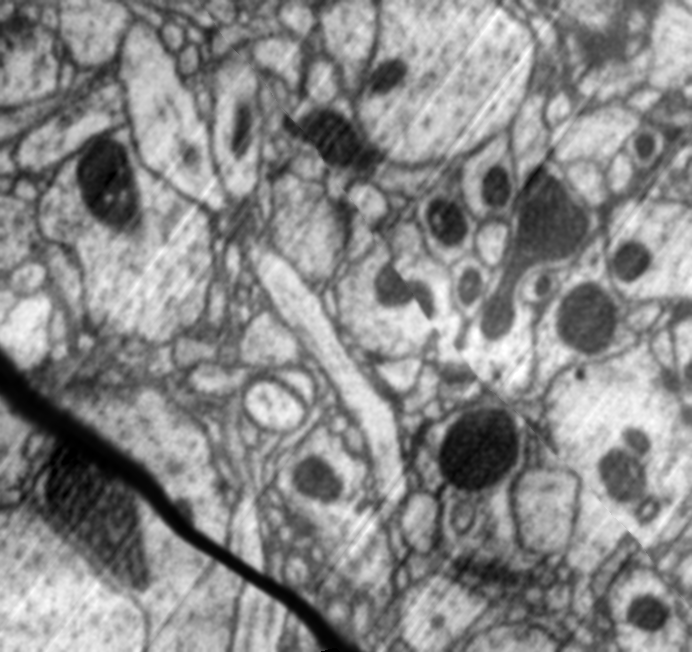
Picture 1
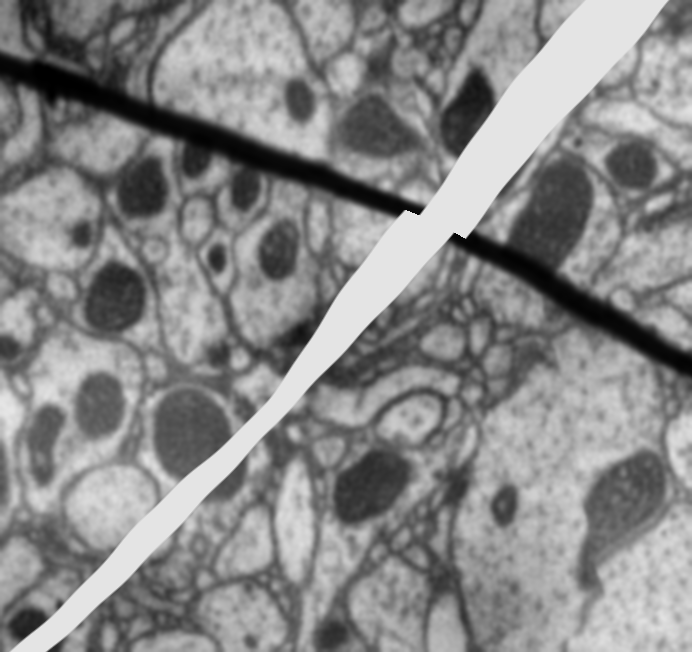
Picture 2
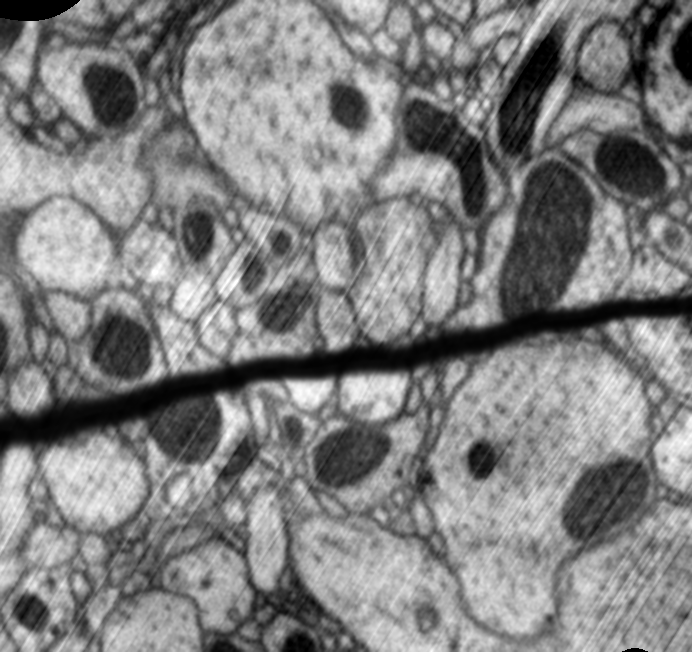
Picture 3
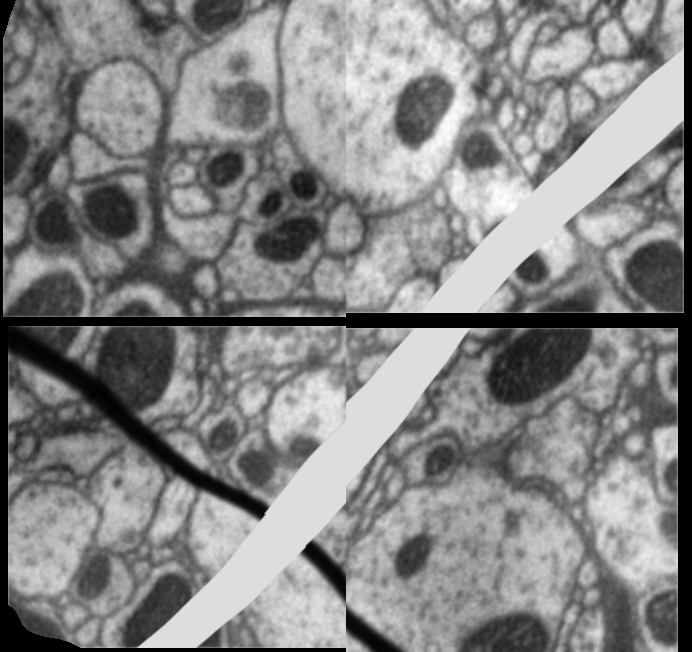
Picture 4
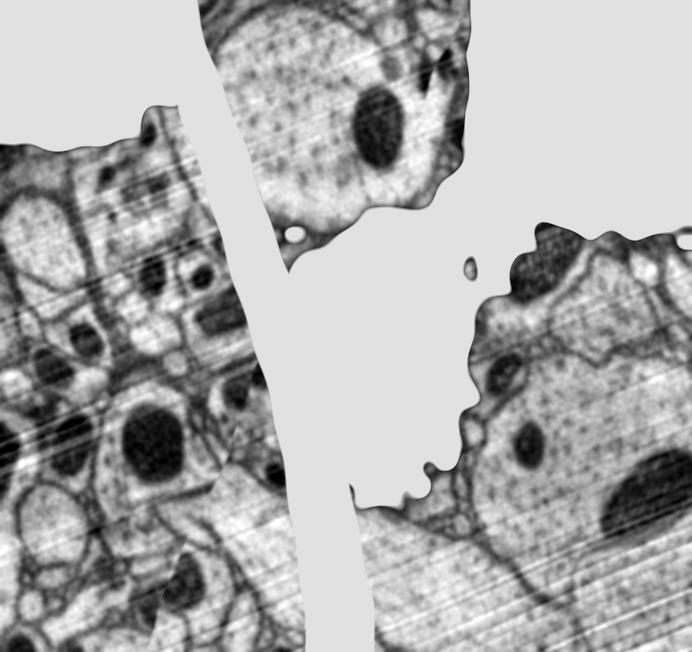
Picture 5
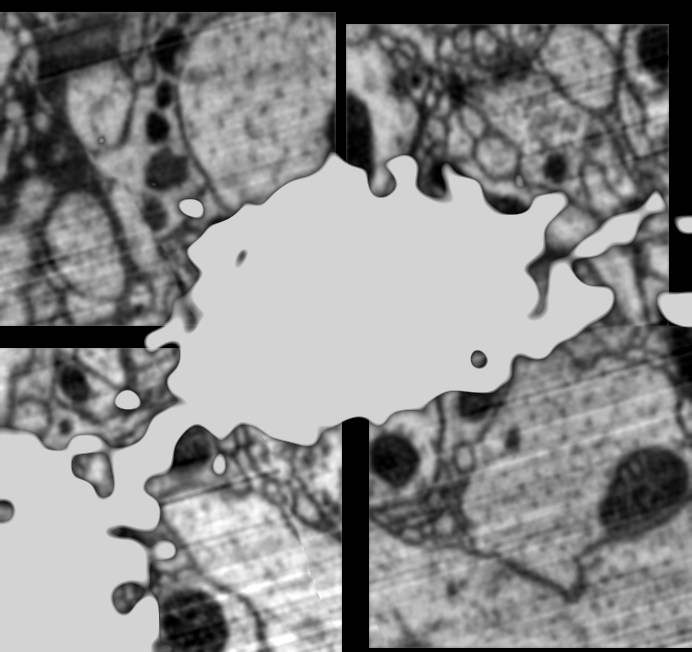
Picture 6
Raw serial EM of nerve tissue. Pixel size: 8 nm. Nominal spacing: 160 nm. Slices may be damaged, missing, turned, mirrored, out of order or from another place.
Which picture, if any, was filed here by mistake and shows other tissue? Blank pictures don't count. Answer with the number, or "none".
none

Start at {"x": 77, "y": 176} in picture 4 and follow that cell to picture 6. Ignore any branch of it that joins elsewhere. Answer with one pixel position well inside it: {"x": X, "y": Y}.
{"x": 84, "y": 313}

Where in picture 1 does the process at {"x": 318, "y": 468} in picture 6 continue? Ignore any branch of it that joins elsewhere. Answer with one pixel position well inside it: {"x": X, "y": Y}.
{"x": 274, "y": 410}

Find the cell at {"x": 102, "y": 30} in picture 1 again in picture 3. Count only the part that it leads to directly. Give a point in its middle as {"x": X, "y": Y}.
{"x": 604, "y": 60}

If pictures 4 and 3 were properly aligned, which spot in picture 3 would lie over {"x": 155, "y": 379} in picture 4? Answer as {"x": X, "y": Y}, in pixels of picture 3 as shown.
{"x": 202, "y": 413}

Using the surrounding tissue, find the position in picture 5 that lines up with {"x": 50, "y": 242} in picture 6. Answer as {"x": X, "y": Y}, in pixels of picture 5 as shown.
{"x": 14, "y": 236}

